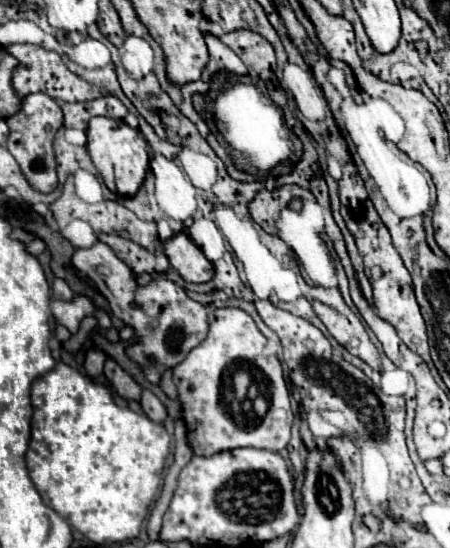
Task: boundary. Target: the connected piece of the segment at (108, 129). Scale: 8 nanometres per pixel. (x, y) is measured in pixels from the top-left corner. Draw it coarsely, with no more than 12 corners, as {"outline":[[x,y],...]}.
{"outline":[[90,118],[90,154],[114,194],[134,196],[148,142],[126,122]]}

